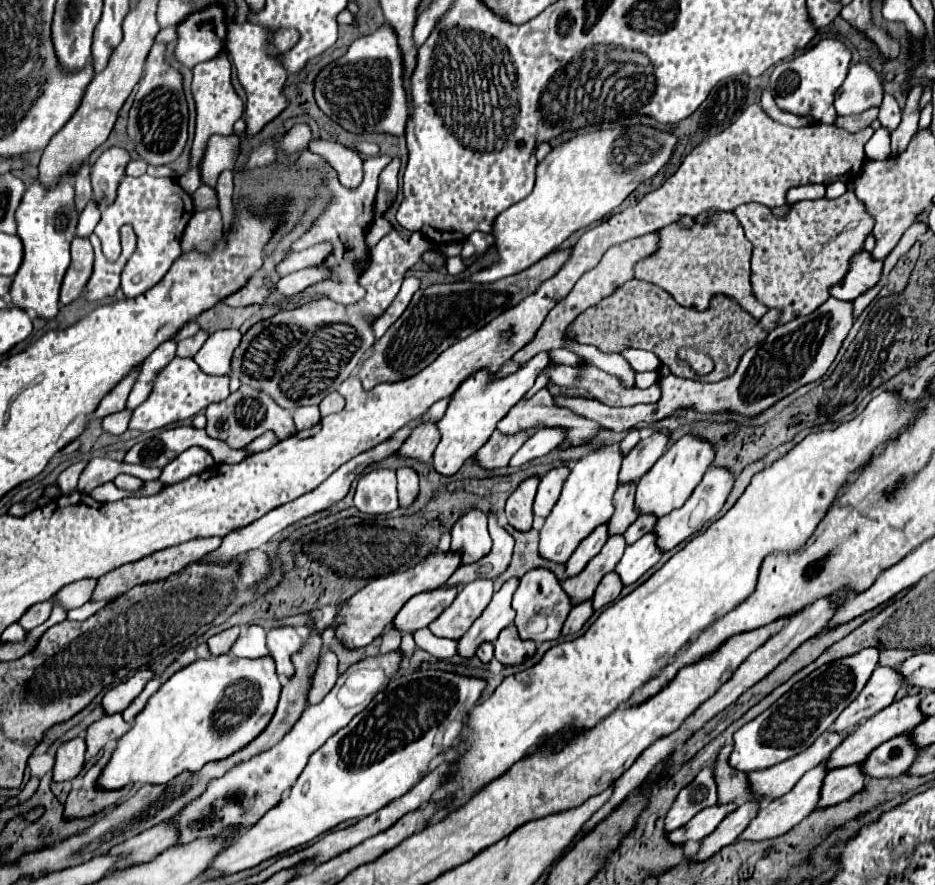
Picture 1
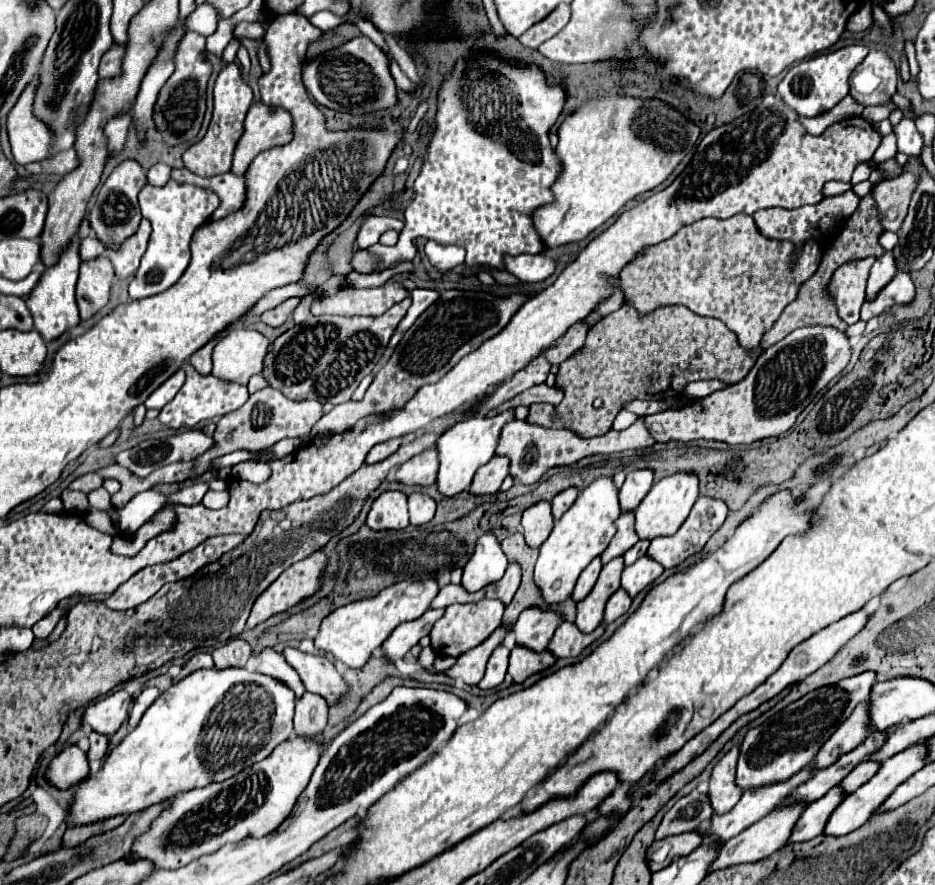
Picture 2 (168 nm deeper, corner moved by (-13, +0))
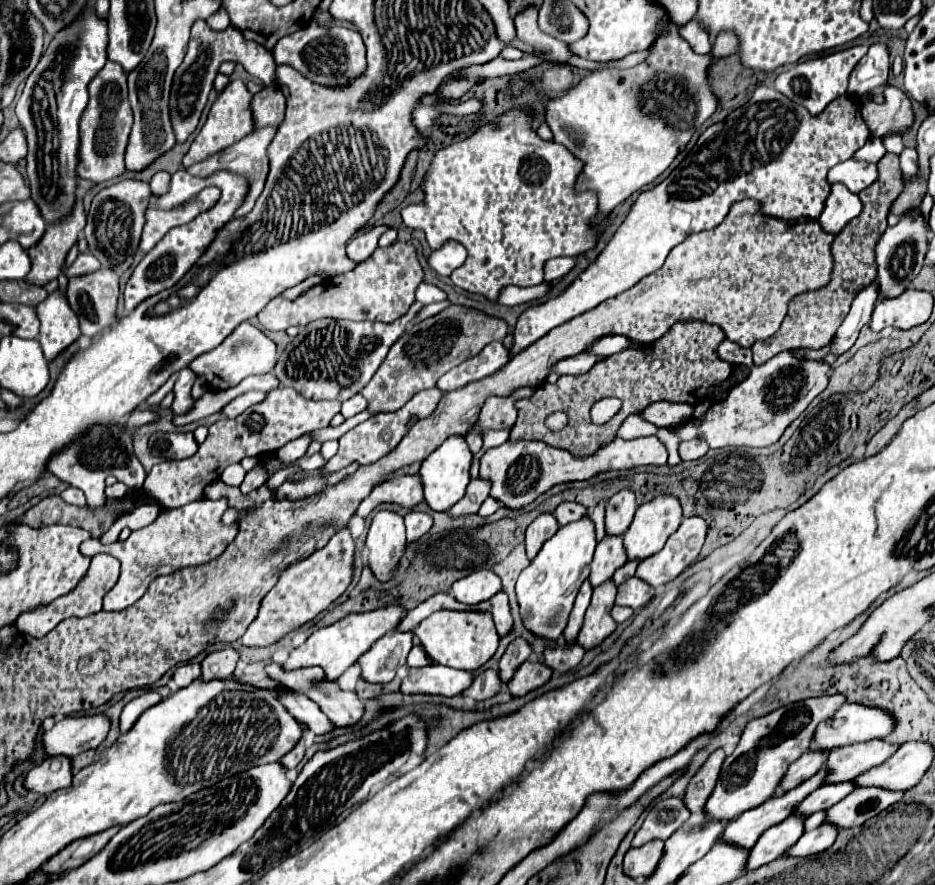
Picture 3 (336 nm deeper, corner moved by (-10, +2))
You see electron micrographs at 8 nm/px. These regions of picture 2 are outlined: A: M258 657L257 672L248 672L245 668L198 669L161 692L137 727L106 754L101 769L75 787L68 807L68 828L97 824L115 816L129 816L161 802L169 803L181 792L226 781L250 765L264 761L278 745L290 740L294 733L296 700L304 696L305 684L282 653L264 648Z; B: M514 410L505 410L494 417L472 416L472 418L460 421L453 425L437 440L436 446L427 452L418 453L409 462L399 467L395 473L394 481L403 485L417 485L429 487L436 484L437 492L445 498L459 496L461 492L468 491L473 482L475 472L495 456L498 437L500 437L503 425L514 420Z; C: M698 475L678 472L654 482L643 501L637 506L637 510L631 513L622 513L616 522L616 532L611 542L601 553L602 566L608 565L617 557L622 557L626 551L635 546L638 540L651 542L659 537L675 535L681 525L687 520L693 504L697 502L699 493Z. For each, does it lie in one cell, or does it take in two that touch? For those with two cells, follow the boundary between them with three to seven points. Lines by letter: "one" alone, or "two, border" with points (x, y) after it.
A: two, border (256, 673), (262, 673), (278, 680), (292, 692), (296, 699)
B: two, border (436, 447), (437, 465), (436, 483)
C: two, border (634, 512), (633, 531), (638, 539)

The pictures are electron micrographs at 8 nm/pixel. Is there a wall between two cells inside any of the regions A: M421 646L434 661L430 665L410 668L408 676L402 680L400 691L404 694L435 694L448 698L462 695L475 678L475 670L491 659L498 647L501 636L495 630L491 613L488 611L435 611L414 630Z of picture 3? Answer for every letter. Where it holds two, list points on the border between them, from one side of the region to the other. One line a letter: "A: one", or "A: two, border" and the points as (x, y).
A: two, border (433, 663), (438, 662), (443, 665), (474, 671)

